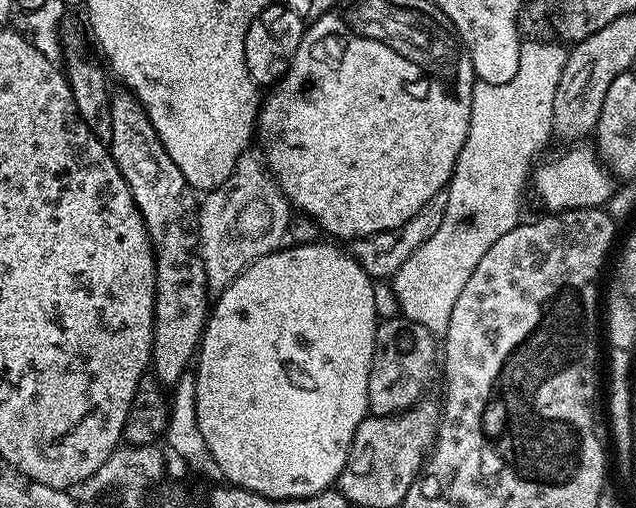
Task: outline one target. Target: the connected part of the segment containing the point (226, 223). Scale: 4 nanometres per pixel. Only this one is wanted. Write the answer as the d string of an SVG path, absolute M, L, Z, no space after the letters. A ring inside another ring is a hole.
M256 149L246 150L239 156L231 176L199 202L199 244L209 290L226 290L255 260L282 249L290 217L289 202L269 173L264 157Z

